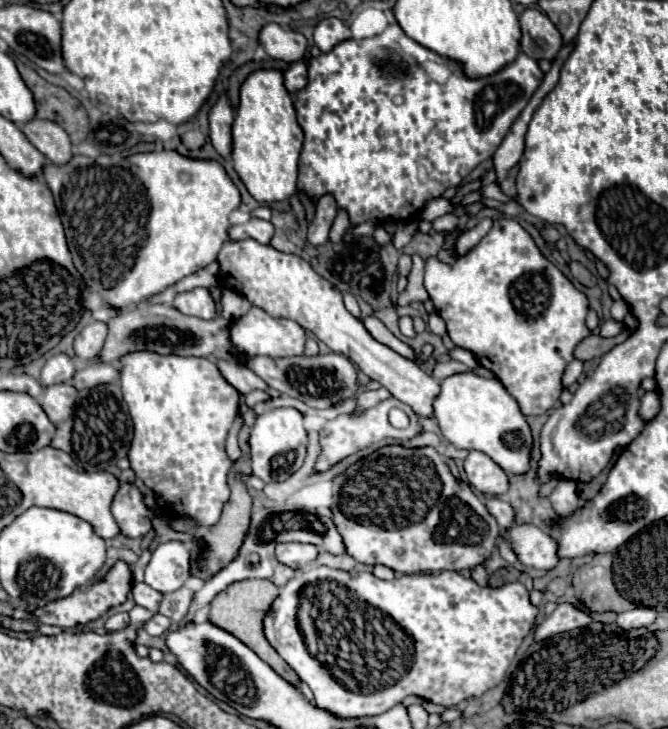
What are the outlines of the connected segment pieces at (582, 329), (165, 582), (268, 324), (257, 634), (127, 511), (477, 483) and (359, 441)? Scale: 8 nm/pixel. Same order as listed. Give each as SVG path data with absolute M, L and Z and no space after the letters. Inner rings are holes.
M494 220L492 230L454 264L444 264L436 256L428 258L424 286L436 306L436 312L446 322L452 342L474 352L478 364L496 374L496 378L520 404L524 416L544 414L558 402L562 394L562 370L566 370L566 366L574 360L572 352L576 344L590 334L584 324L588 298L540 254L532 236L516 220Z
M164 542L146 566L146 584L166 594L184 586L190 576L190 556L182 542Z
M252 308L246 316L238 318L232 328L232 342L238 346L238 350L246 354L258 354L258 356L270 356L270 358L286 358L286 356L298 356L304 352L306 334L304 328L298 326L294 320L278 320L266 314L262 308Z
M246 580L246 582L234 582L234 586L228 586L222 594L218 594L212 600L212 608L210 608L210 622L214 622L216 626L222 626L224 630L230 630L238 640L246 642L246 646L250 646L266 664L272 666L272 670L276 670L286 682L290 682L294 688L300 688L300 678L298 674L280 658L280 654L270 646L270 642L264 636L264 626L262 620L268 614L272 602L278 598L280 590L276 584L272 584L270 580Z
M120 482L110 510L120 528L120 534L126 538L142 538L152 530L150 510L146 508L144 498L134 484Z
M472 450L464 460L464 472L468 482L482 494L500 496L508 490L508 474L484 452Z
M396 398L382 400L382 402L378 402L376 406L364 410L364 412L358 414L358 416L356 416L354 412L340 414L340 416L336 416L334 420L328 420L328 422L324 424L324 428L320 430L320 448L322 448L322 450L320 450L320 456L318 456L318 460L316 460L316 464L314 464L314 472L326 472L330 470L334 464L342 462L344 458L348 458L348 456L352 456L352 454L356 454L356 452L360 452L362 449L370 448L380 442L380 440L394 439L404 444L404 442L412 440L414 436L420 436L420 434L422 434L422 428L420 428L418 416L412 412L410 406L406 406L404 402L400 402L400 400L396 400ZM392 408L402 408L402 410L408 414L410 426L408 426L406 430L396 430L396 428L390 426L390 422L388 422L388 412L390 412Z

